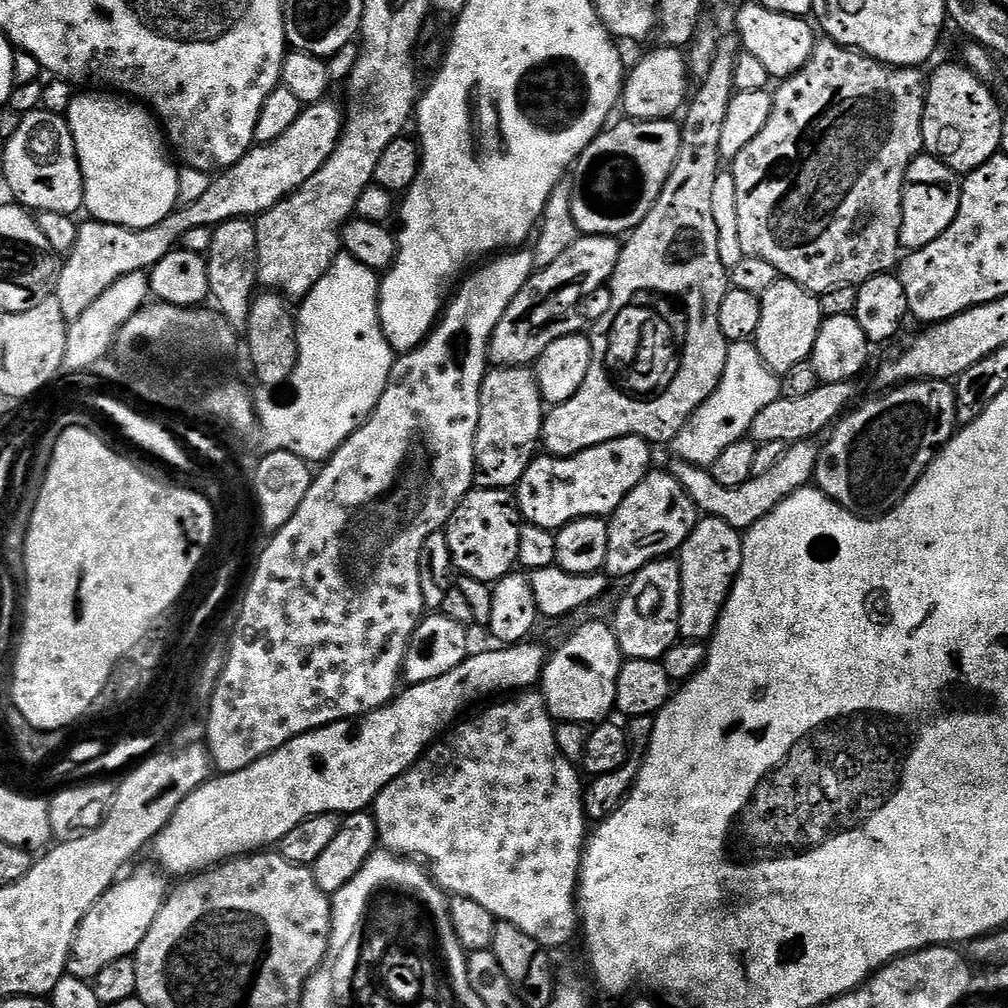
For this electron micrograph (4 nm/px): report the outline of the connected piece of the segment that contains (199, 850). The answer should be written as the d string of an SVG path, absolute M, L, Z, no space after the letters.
M521 642L518 644L509 644L507 646L496 646L493 647L493 652L480 652L477 656L476 653L469 655L468 659L462 662L462 666L454 666L454 670L450 670L450 674L442 674L442 678L434 678L430 682L422 682L421 684L405 687L389 704L368 713L367 716L357 716L354 720L339 720L333 724L327 724L326 727L318 728L315 732L307 732L298 738L294 738L286 746L274 750L269 756L262 757L258 762L254 762L242 770L220 774L215 778L209 778L202 787L198 790L194 790L194 794L190 794L190 798L186 798L182 802L182 806L178 806L178 810L172 815L168 825L157 834L154 841L157 860L155 860L155 863L159 865L165 873L171 874L173 877L176 875L176 878L187 878L193 874L199 874L215 865L223 864L237 856L246 856L267 849L269 846L279 845L280 840L286 838L286 834L290 834L290 830L294 830L294 826L298 826L310 816L326 814L327 812L347 814L349 812L365 811L365 809L378 798L378 794L383 788L390 786L390 782L394 782L403 772L408 772L418 763L421 756L461 719L460 712L466 711L475 700L484 700L487 696L498 695L499 692L508 692L504 694L516 694L521 690L531 689L533 686L541 683L546 663L546 651L544 652L542 645L532 643L533 642Z

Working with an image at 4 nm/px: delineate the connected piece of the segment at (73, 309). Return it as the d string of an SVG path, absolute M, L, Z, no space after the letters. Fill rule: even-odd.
M325 98L317 104L307 105L301 111L298 122L294 122L294 126L290 126L290 130L286 130L278 142L249 148L234 166L212 179L206 194L202 194L198 202L177 207L175 212L154 226L127 228L101 220L85 219L86 222L80 224L74 250L63 257L54 293L66 319L71 322L81 317L105 290L110 290L110 286L118 282L118 278L126 278L126 274L135 272L148 272L155 264L162 262L166 254L176 251L189 230L195 230L198 226L213 229L226 220L237 218L259 218L279 200L284 200L291 192L298 191L303 184L310 182L310 178L322 170L326 158L334 154L346 119L342 108L330 101Z

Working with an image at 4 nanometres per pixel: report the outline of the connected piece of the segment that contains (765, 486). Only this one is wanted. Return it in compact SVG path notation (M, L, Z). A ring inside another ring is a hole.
M812 442L785 447L784 456L778 458L778 462L767 474L742 482L742 486L737 488L727 488L719 482L714 482L711 471L704 466L676 462L673 463L674 466L671 465L670 471L704 516L724 520L737 530L747 530L753 528L762 518L766 518L770 510L774 510L783 500L794 495L799 488L809 487L816 474L817 455L817 445Z

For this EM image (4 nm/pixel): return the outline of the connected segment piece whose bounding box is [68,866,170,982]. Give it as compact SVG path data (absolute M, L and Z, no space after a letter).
M151 867L140 868L133 876L125 875L117 879L106 894L94 902L86 918L82 918L68 959L68 972L71 975L91 982L98 970L103 970L110 962L136 953L142 938L146 938L150 926L154 926L154 918L158 918L158 910L162 910L170 891L169 877L159 867Z

